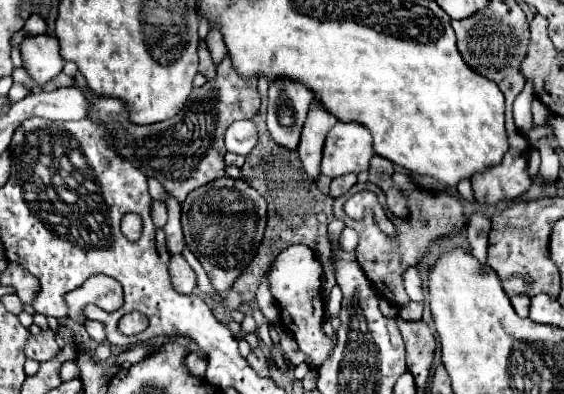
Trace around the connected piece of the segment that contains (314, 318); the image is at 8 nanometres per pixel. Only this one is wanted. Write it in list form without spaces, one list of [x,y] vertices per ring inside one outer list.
[[[290,245],[288,249],[280,251],[280,255],[274,259],[268,271],[268,283],[270,283],[270,293],[274,295],[280,307],[282,325],[294,335],[298,347],[310,357],[312,369],[318,369],[332,355],[336,345],[336,335],[328,337],[322,331],[322,321],[324,321],[324,303],[320,295],[322,265],[316,253],[306,245]]]

